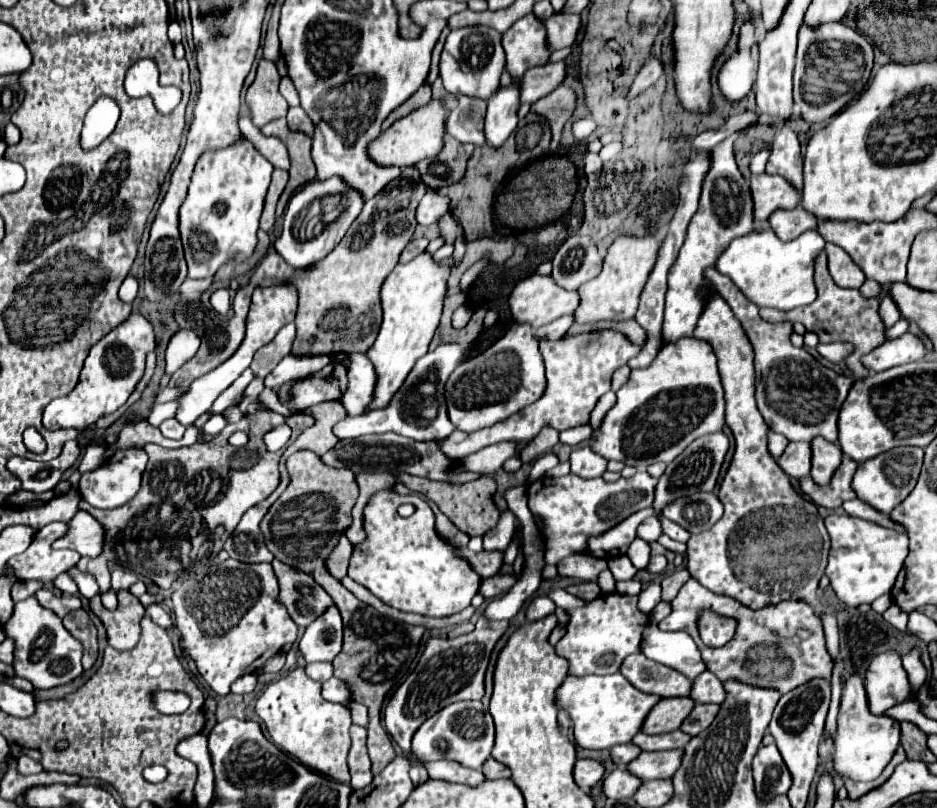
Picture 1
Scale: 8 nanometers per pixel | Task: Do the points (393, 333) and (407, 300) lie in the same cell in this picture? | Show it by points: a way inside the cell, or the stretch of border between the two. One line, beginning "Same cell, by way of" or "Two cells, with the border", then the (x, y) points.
Same cell, by way of (398, 312)

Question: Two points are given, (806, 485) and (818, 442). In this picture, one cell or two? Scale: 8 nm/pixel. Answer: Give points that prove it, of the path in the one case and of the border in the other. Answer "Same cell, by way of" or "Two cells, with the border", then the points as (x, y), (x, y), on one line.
Two cells, with the border (810, 474), (812, 480), (823, 486), (825, 483), (830, 482), (834, 472), (838, 470), (844, 455)

